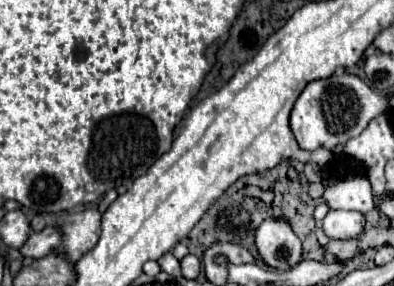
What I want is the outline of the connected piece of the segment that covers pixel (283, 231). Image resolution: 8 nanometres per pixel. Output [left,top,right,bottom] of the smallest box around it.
[254,220,302,270]

